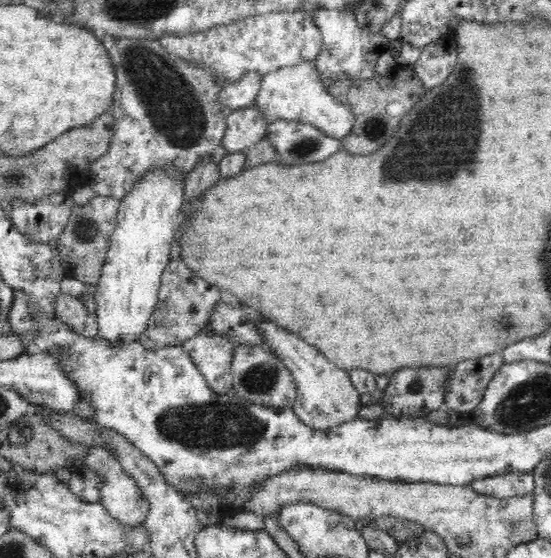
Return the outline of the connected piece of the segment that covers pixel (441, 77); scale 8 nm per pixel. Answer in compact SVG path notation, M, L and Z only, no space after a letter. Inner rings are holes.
M452 41L446 43L444 49L446 51L439 51L438 44L432 44L422 49L418 61L413 65L427 90L442 85L454 67L457 49L452 47Z

